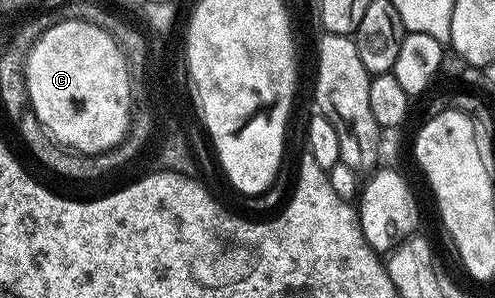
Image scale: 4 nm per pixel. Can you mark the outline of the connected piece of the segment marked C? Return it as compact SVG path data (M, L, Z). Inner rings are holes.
M87 19L63 21L42 32L39 40L31 44L23 69L30 110L51 139L80 155L99 154L116 147L126 137L131 123L130 69L127 56L110 30L95 23Z

